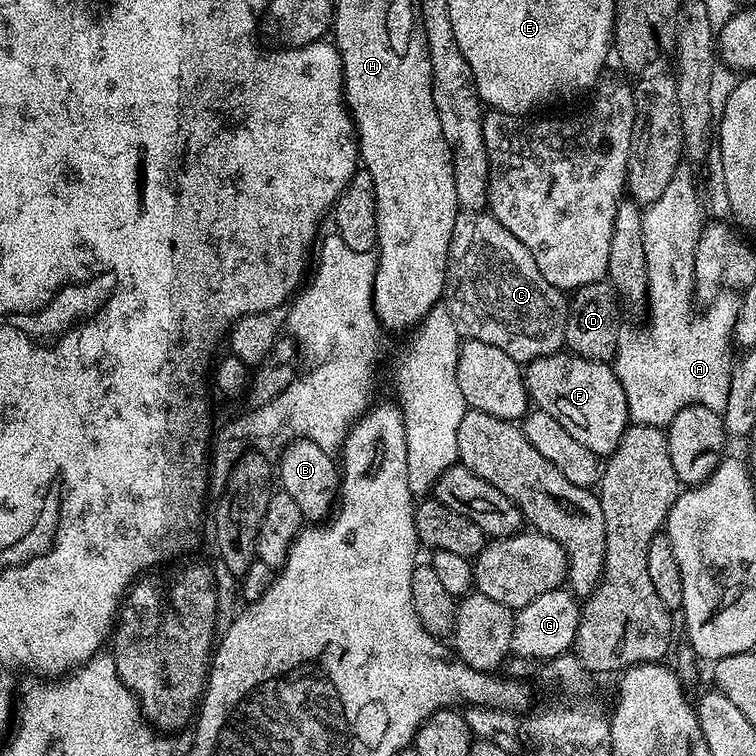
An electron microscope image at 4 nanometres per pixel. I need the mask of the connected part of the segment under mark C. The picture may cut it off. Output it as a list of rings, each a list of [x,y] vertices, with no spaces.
[[[487,210],[456,213],[448,251],[446,303],[461,338],[490,342],[517,362],[553,356],[565,347],[569,297],[542,278],[534,254]]]

